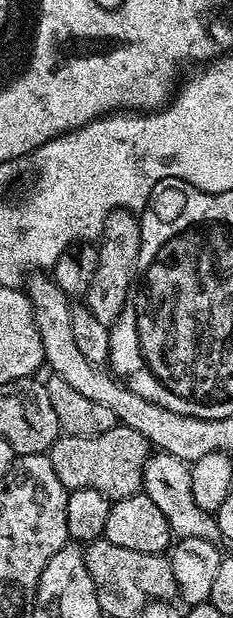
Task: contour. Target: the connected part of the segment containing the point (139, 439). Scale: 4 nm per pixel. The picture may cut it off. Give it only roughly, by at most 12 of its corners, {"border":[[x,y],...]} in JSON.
{"border":[[118,424],[59,436],[48,454],[66,490],[131,497],[150,442]]}

